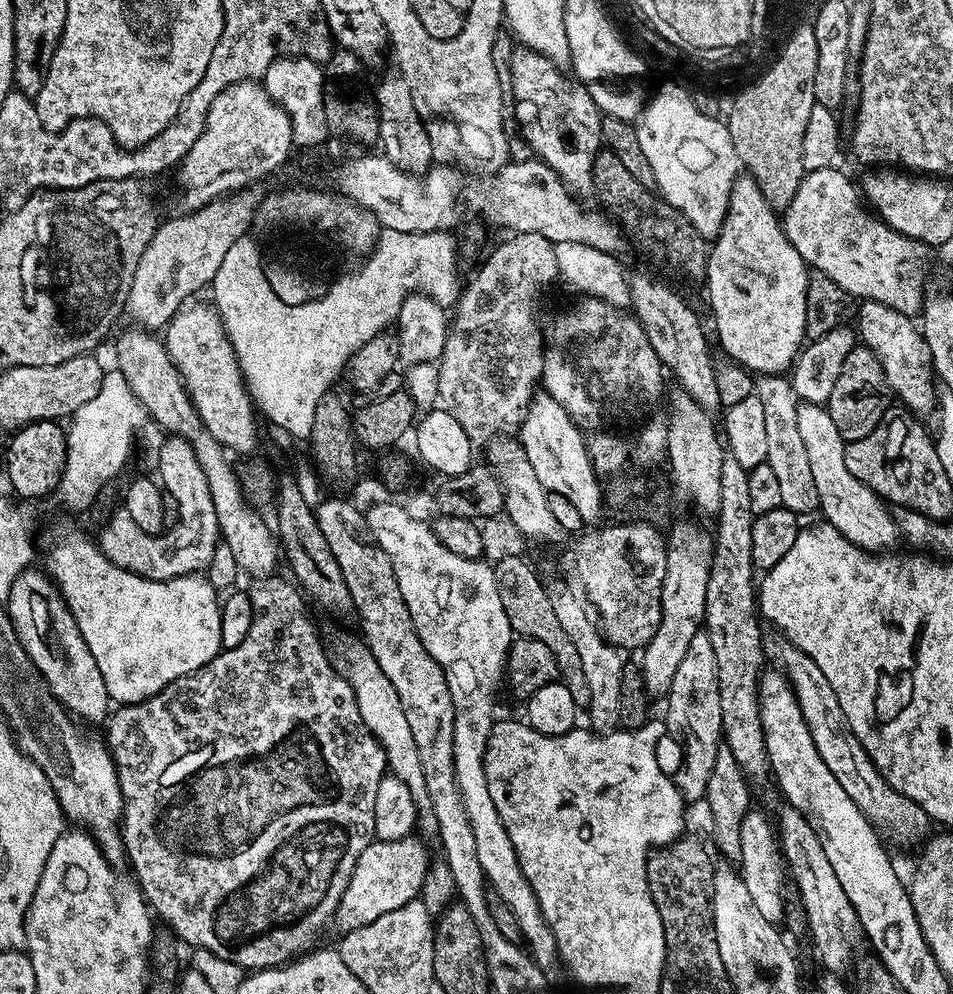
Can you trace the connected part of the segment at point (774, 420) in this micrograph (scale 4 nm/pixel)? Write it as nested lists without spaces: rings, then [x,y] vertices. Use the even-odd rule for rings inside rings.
[[[766,376],[757,379],[754,394],[762,402],[765,413],[766,460],[777,476],[781,488],[782,506],[797,516],[810,514],[819,509],[818,492],[815,489],[814,477],[811,476],[810,462],[807,460],[806,446],[799,436],[797,410],[800,402],[793,392],[791,381],[784,376]]]

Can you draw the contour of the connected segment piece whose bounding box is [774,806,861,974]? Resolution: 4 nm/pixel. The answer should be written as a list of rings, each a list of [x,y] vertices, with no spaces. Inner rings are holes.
[[[784,806],[776,818],[774,816],[774,828],[778,833],[778,848],[786,861],[787,871],[791,879],[792,876],[796,879],[800,904],[804,907],[804,920],[808,923],[812,944],[816,947],[821,962],[825,964],[823,967],[829,972],[844,974],[852,960],[856,936],[861,935],[858,914],[850,898],[846,898],[846,890],[842,890],[834,869],[830,867],[826,853],[822,850],[822,842],[818,842],[818,834],[814,834],[814,826],[806,822],[802,813],[791,806]]]

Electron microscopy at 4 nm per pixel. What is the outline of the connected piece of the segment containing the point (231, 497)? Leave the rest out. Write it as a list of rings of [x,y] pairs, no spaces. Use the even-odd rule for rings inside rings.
[[[148,330],[128,332],[120,340],[116,348],[118,369],[125,376],[130,390],[148,412],[153,421],[156,420],[165,428],[165,433],[181,436],[189,440],[196,449],[196,457],[206,474],[214,508],[218,514],[220,534],[241,573],[249,572],[252,578],[268,578],[273,575],[276,563],[281,563],[282,552],[278,547],[277,537],[273,529],[263,520],[261,513],[248,504],[243,486],[236,477],[233,461],[228,461],[229,453],[204,428],[202,418],[188,397],[188,390],[180,378],[180,372],[168,357],[168,349],[159,335]],[[269,528],[269,529],[268,529]]]

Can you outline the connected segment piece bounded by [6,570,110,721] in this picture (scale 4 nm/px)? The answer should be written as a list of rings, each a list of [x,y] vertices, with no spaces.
[[[32,571],[19,572],[11,581],[6,594],[6,611],[12,619],[14,630],[26,654],[30,654],[30,662],[34,662],[34,666],[56,695],[56,701],[81,721],[103,721],[109,715],[110,701],[106,682],[102,682],[102,670],[98,670],[98,662],[94,662],[94,654],[90,654],[66,602],[60,597],[60,589],[52,583],[51,576],[43,571]]]

